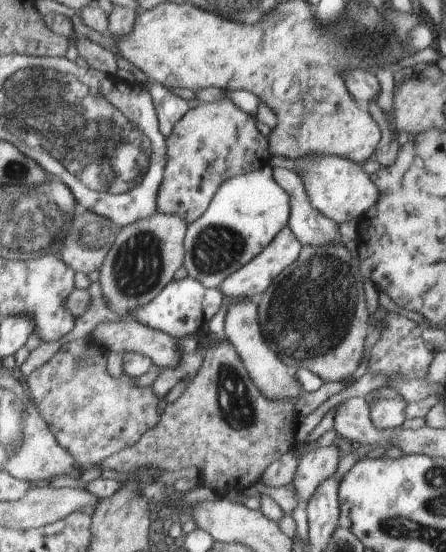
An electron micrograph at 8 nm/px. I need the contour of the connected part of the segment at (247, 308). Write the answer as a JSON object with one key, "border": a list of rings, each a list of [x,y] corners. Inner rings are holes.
{"border":[[[243,299],[234,302],[227,309],[225,321],[227,339],[237,349],[256,385],[265,393],[267,398],[296,401],[300,391],[302,391],[302,385],[292,372],[292,368],[288,367],[272,347],[266,343],[262,335],[259,317],[258,300]]]}

